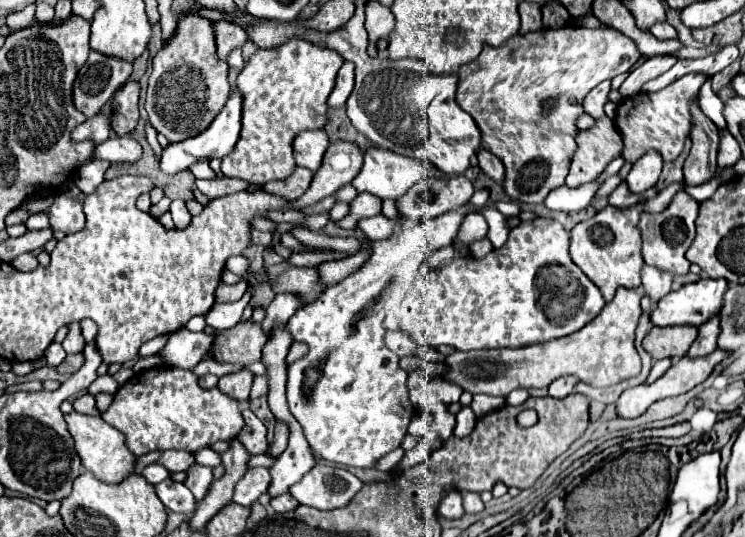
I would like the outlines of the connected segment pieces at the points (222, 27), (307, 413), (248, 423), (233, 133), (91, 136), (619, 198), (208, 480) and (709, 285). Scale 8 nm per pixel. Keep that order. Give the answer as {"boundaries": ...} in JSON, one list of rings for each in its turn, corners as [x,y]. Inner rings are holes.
{"boundaries":[[[[216,22],[214,36],[216,36],[216,54],[220,60],[226,60],[234,48],[244,46],[246,42],[246,32],[238,24],[230,22]]],[[[460,206],[458,210],[450,210],[438,218],[426,220],[418,224],[414,230],[394,232],[388,240],[372,242],[372,256],[360,268],[360,272],[350,274],[342,282],[326,288],[322,296],[310,304],[300,308],[290,320],[286,330],[294,342],[304,342],[308,346],[308,354],[300,360],[288,364],[288,382],[286,382],[286,396],[288,406],[294,418],[302,424],[304,436],[314,450],[316,456],[328,462],[336,462],[342,466],[358,466],[358,468],[372,468],[376,460],[384,454],[392,452],[400,446],[408,432],[408,424],[412,418],[412,402],[406,390],[408,374],[398,366],[398,356],[384,346],[384,310],[382,310],[382,296],[404,290],[402,284],[406,280],[414,280],[418,266],[430,256],[430,252],[450,246],[460,230],[460,224],[466,214],[480,212],[480,208]]],[[[244,402],[244,406],[240,406],[242,416],[244,416],[244,428],[238,434],[238,440],[242,442],[242,446],[246,448],[248,454],[264,454],[268,448],[268,440],[266,440],[266,426],[252,414],[252,410],[248,408],[248,402]]],[[[236,90],[230,94],[228,102],[224,104],[224,108],[220,110],[220,114],[214,118],[212,126],[208,130],[204,130],[202,134],[194,136],[194,138],[188,138],[184,142],[176,142],[176,144],[170,144],[168,148],[164,148],[162,152],[162,160],[160,160],[160,168],[164,170],[164,174],[168,176],[174,176],[176,172],[180,170],[186,170],[190,168],[192,164],[200,162],[200,160],[210,160],[210,158],[224,158],[226,154],[232,152],[232,148],[236,146],[238,142],[238,134],[240,134],[240,118],[242,118],[242,94]]],[[[96,114],[94,118],[88,118],[80,126],[72,130],[74,140],[94,140],[96,144],[108,140],[110,134],[110,120],[104,114]]],[[[622,182],[610,196],[608,196],[608,202],[616,208],[630,208],[642,200],[648,200],[648,198],[654,198],[654,194],[658,194],[658,188],[652,186],[650,190],[646,190],[644,194],[632,194],[626,186],[626,182]]],[[[192,464],[188,468],[188,476],[184,480],[184,484],[190,488],[190,492],[194,494],[196,500],[202,500],[212,484],[212,468],[210,466],[200,466],[200,464]]],[[[702,278],[694,284],[684,284],[680,290],[670,292],[654,306],[650,322],[654,326],[700,326],[710,320],[718,312],[718,308],[722,308],[722,294],[726,288],[726,280],[712,278]]]]}

